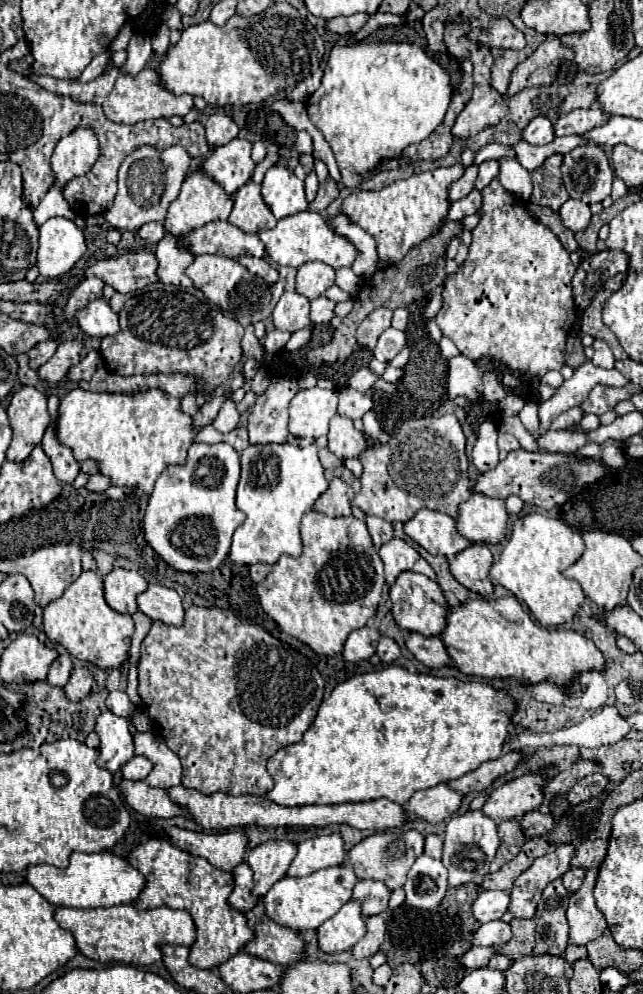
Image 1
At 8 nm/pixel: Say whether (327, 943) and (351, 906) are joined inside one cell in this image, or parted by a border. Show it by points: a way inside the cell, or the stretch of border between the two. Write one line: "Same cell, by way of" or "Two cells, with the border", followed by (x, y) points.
Same cell, by way of (334, 939)

